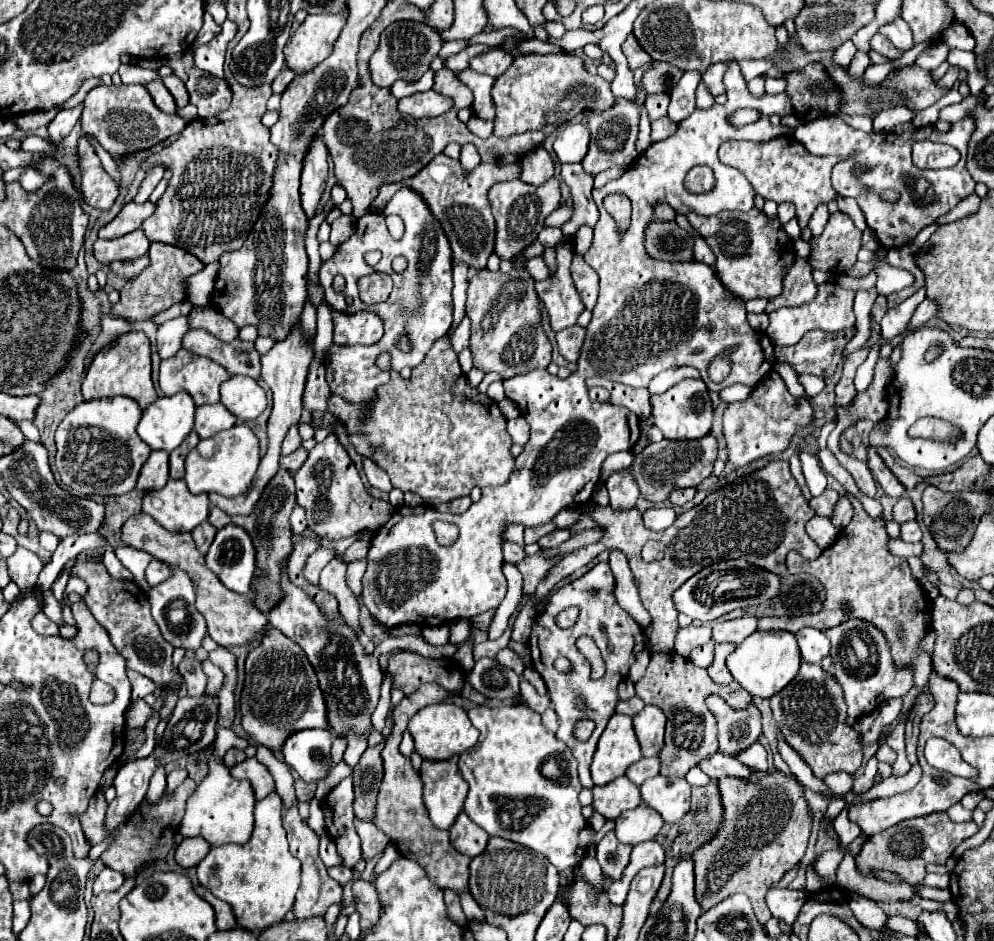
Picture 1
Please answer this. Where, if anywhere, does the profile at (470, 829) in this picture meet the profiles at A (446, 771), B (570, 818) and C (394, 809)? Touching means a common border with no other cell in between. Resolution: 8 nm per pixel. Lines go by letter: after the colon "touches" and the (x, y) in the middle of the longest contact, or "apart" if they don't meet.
A: touches (455, 819)
B: touches (476, 824)
C: touches (455, 848)

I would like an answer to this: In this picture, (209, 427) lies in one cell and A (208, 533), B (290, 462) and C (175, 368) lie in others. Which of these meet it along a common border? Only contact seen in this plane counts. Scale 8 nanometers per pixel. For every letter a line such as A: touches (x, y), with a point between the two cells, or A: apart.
A: apart
B: apart
C: touches (208, 403)

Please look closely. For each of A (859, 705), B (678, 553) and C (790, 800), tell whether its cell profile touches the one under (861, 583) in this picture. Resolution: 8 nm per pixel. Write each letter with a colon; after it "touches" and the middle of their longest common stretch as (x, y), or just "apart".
A: touches (887, 643)
B: touches (817, 557)
C: apart

